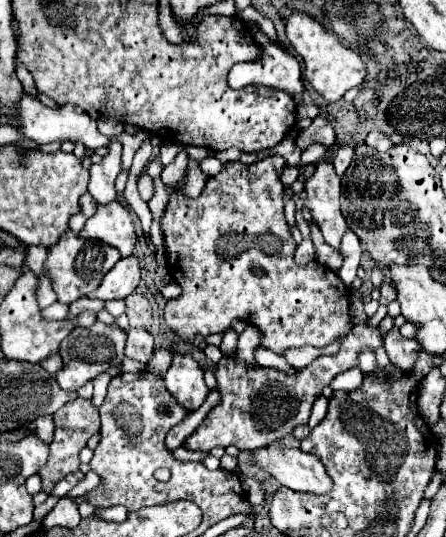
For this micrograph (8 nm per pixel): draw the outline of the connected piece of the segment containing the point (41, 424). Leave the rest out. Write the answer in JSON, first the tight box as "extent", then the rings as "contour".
{"extent":[35,414,55,442],"contour":[[[45,414],[45,416],[37,418],[37,420],[35,420],[35,428],[37,428],[37,436],[39,436],[41,440],[51,442],[53,432],[55,432],[55,428],[53,428],[53,414]]]}

